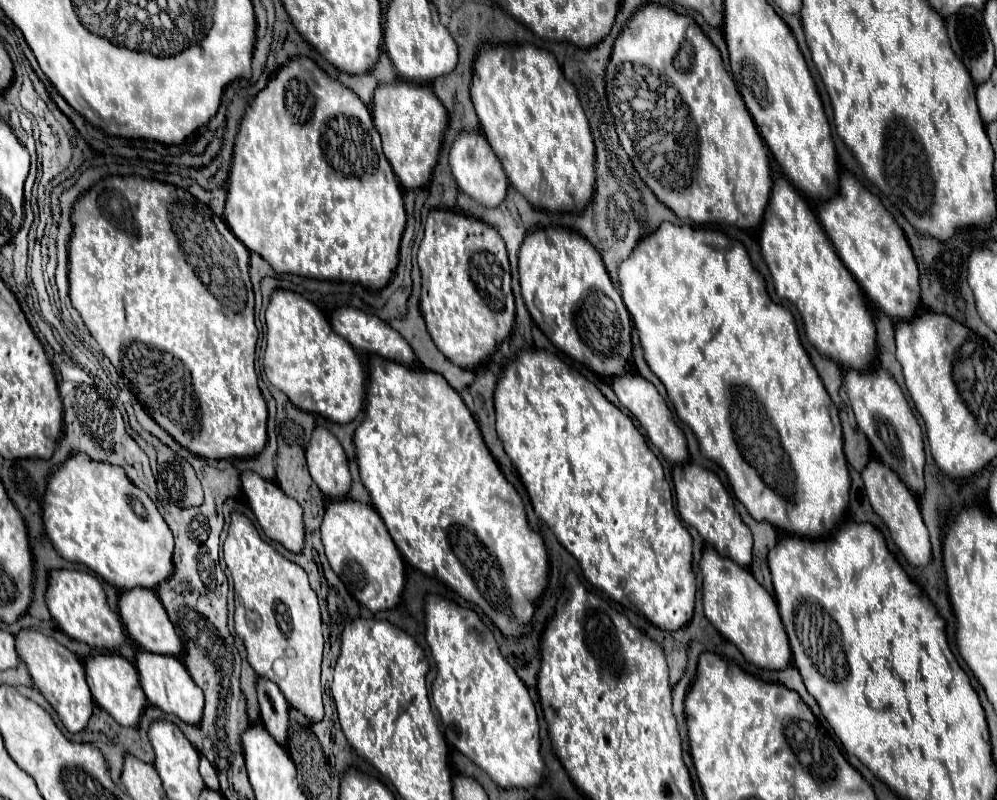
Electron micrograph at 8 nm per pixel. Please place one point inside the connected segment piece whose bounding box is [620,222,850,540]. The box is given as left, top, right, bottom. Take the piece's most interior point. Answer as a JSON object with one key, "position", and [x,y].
{"position":[730,358]}

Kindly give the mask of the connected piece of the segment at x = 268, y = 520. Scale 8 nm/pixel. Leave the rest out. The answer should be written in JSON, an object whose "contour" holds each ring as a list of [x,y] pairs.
{"contour":[[[248,471],[244,473],[242,479],[242,489],[248,497],[248,503],[256,515],[258,525],[262,527],[264,535],[276,543],[280,543],[282,547],[286,547],[292,553],[300,553],[304,547],[304,521],[302,521],[302,507],[288,497],[274,481],[266,481],[260,475]]]}

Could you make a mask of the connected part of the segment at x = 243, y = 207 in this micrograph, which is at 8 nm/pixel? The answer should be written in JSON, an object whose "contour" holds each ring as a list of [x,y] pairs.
{"contour":[[[308,57],[290,59],[248,105],[236,135],[224,215],[232,233],[264,257],[274,271],[360,283],[370,291],[380,291],[390,283],[406,227],[402,191],[382,153],[368,107]]]}

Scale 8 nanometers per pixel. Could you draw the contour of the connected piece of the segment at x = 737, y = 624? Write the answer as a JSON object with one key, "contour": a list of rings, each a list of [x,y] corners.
{"contour":[[[706,549],[700,561],[700,569],[704,575],[702,587],[702,603],[704,615],[708,621],[730,641],[734,643],[744,659],[760,669],[780,671],[786,669],[792,661],[790,643],[778,613],[778,607],[770,593],[752,577],[750,571],[736,565],[734,561],[720,557],[714,549]]]}

